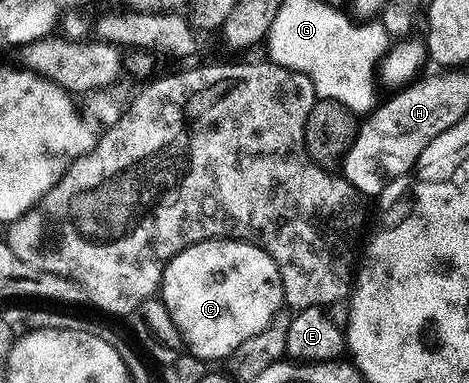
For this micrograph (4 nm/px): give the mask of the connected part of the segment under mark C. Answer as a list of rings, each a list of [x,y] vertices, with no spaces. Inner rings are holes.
[[[208,238],[175,254],[164,269],[158,297],[166,304],[166,312],[170,312],[170,320],[174,320],[187,353],[209,364],[230,357],[238,344],[262,332],[262,328],[266,328],[284,306],[284,289],[274,260],[261,246],[241,242],[239,238]]]

